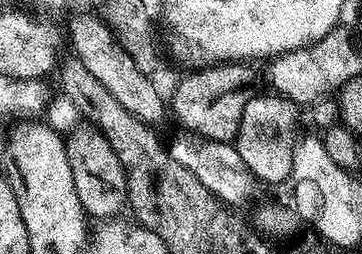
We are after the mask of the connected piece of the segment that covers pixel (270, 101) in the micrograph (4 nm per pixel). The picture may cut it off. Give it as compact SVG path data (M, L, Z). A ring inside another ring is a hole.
M267 92L268 94L257 93L246 104L246 108L242 108L242 116L238 124L238 132L236 133L235 147L238 156L242 156L242 161L246 163L246 168L250 168L250 172L255 176L257 183L264 184L269 182L270 185L276 186L279 182L288 182L292 176L294 168L294 148L298 141L298 133L296 134L296 125L299 124L300 118L302 122L302 114L298 111L297 103L292 102L289 98L284 98L281 94L275 92Z

